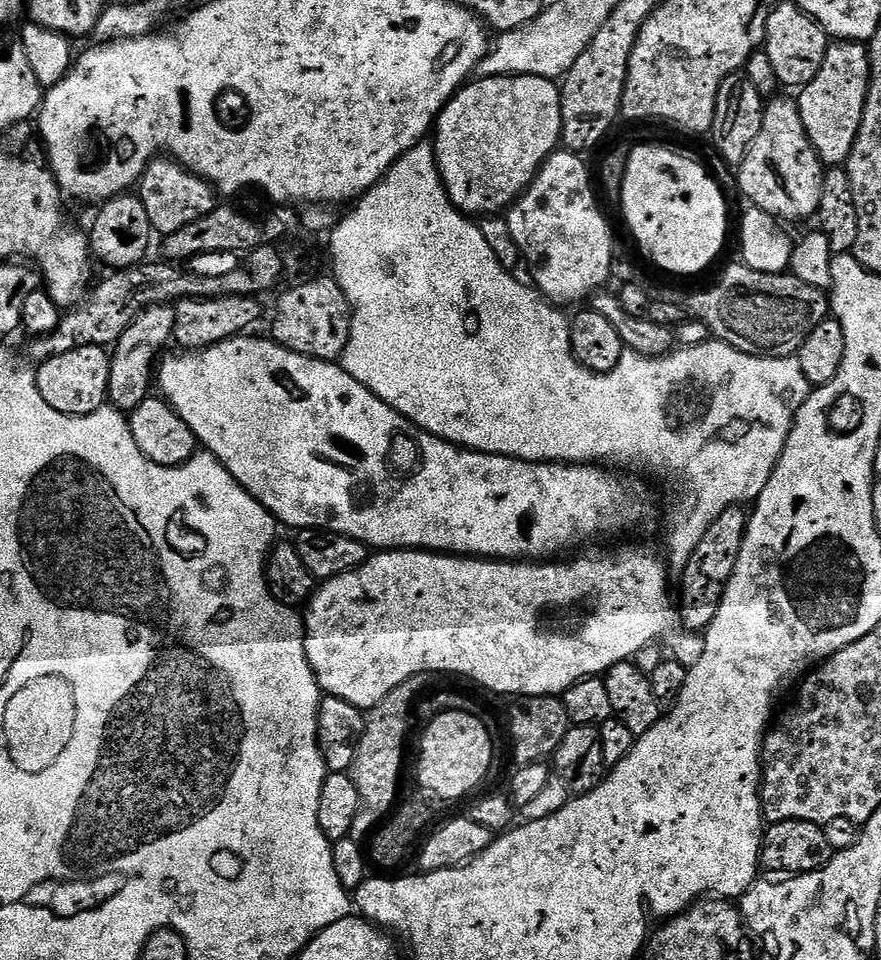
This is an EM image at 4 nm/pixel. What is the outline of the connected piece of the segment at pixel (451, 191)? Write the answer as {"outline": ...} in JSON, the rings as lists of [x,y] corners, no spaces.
{"outline":[[[485,76],[465,83],[445,104],[434,125],[436,166],[452,205],[472,218],[511,208],[532,183],[540,165],[557,151],[561,130],[560,90],[553,81],[541,76]]]}

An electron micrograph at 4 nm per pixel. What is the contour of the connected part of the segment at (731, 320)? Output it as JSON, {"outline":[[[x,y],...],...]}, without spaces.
{"outline":[[[743,262],[730,265],[716,284],[693,298],[692,306],[695,310],[693,313],[704,321],[718,340],[751,356],[795,357],[802,342],[806,342],[810,330],[814,330],[814,326],[830,316],[830,300],[821,289],[806,286],[806,282],[789,273],[762,273],[749,268]]]}

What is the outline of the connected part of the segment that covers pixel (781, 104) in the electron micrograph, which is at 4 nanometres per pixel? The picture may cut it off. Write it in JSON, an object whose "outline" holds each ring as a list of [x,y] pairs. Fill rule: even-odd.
{"outline":[[[783,94],[777,95],[775,98],[769,99],[764,106],[764,117],[762,118],[762,130],[758,130],[758,138],[754,138],[754,142],[750,146],[750,150],[746,154],[746,158],[738,165],[740,172],[740,192],[745,196],[747,203],[753,208],[761,208],[769,215],[775,217],[777,221],[784,220],[808,220],[817,215],[820,211],[820,203],[822,202],[822,182],[824,181],[825,165],[820,163],[820,156],[814,150],[814,146],[810,142],[810,138],[806,134],[806,126],[802,126],[802,114],[800,113],[800,105],[795,99],[787,100]]]}

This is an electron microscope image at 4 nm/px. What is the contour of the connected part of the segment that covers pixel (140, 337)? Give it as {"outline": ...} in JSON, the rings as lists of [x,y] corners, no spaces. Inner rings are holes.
{"outline":[[[153,304],[136,321],[124,331],[116,340],[110,355],[110,386],[108,387],[108,400],[111,407],[119,408],[125,414],[132,413],[143,400],[149,399],[151,388],[154,388],[154,369],[161,359],[164,347],[168,340],[173,339],[175,307],[167,304]]]}

